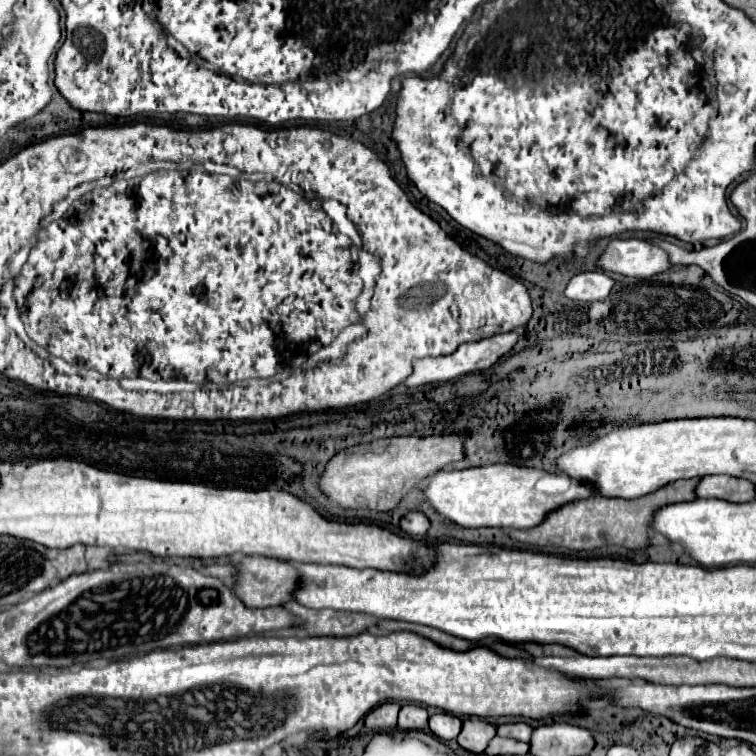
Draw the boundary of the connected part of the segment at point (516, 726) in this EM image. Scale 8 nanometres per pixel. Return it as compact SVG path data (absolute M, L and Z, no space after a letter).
M508 723L508 725L500 725L498 727L498 735L502 737L512 737L512 739L518 739L518 741L524 741L528 743L530 737L532 737L532 725L528 723Z

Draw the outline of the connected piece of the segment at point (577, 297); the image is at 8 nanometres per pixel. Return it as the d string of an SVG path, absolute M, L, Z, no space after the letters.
M604 271L578 273L566 285L564 295L574 301L604 301L614 285L614 279Z

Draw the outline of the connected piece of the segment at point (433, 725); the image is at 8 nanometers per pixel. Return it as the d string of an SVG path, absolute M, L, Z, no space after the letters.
M434 713L434 715L430 715L430 731L436 737L444 739L444 741L456 739L458 733L460 733L460 727L462 727L462 721L452 713Z

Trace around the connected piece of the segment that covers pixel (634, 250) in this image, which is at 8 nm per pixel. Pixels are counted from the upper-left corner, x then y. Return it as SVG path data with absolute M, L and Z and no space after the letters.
M612 239L604 247L596 265L604 271L612 271L626 277L652 277L670 269L668 255L640 239Z

